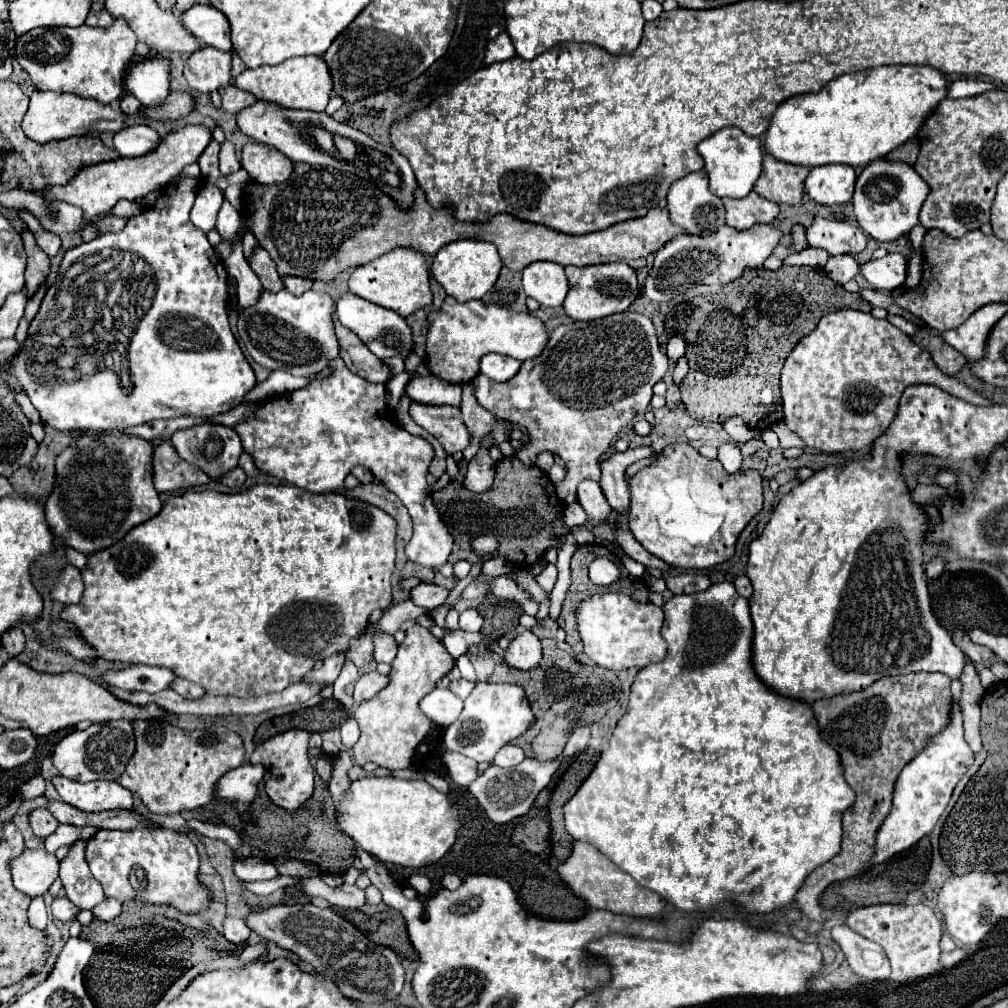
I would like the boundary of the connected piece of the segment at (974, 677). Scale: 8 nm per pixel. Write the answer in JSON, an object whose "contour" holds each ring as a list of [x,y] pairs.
{"contour":[[[971,661],[965,663],[965,669],[963,669],[963,675],[959,677],[963,689],[961,689],[961,709],[963,709],[963,715],[965,715],[965,737],[967,737],[967,743],[971,743],[973,751],[977,753],[981,749],[981,735],[979,735],[979,721],[981,721],[981,715],[979,715],[979,701],[981,701],[981,695],[983,695],[983,687],[979,683],[979,675],[973,667]]]}

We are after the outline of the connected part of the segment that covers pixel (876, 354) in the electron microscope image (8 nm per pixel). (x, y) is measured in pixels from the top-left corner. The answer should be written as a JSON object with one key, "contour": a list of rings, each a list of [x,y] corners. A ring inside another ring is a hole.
{"contour":[[[835,311],[825,315],[817,329],[809,335],[805,335],[791,355],[785,359],[785,365],[781,369],[781,395],[783,395],[783,421],[785,425],[797,433],[807,447],[813,447],[821,453],[845,453],[845,451],[861,451],[867,449],[879,435],[885,433],[885,429],[891,425],[895,413],[897,413],[897,403],[901,393],[909,385],[917,383],[931,383],[947,393],[979,407],[989,407],[995,405],[991,399],[979,395],[971,387],[963,385],[961,381],[943,375],[931,355],[923,351],[919,345],[911,341],[903,331],[893,327],[887,319],[875,319],[871,313],[861,313],[861,311]]]}

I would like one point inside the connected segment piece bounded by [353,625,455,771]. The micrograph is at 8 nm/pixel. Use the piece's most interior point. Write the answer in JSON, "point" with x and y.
{"point":[392,726]}

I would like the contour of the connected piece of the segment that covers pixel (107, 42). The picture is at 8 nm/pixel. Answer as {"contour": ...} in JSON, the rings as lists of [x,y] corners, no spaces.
{"contour":[[[121,17],[111,27],[41,27],[25,33],[17,41],[19,63],[39,91],[75,93],[103,105],[121,99],[123,77],[135,57],[135,47],[137,37]]]}

